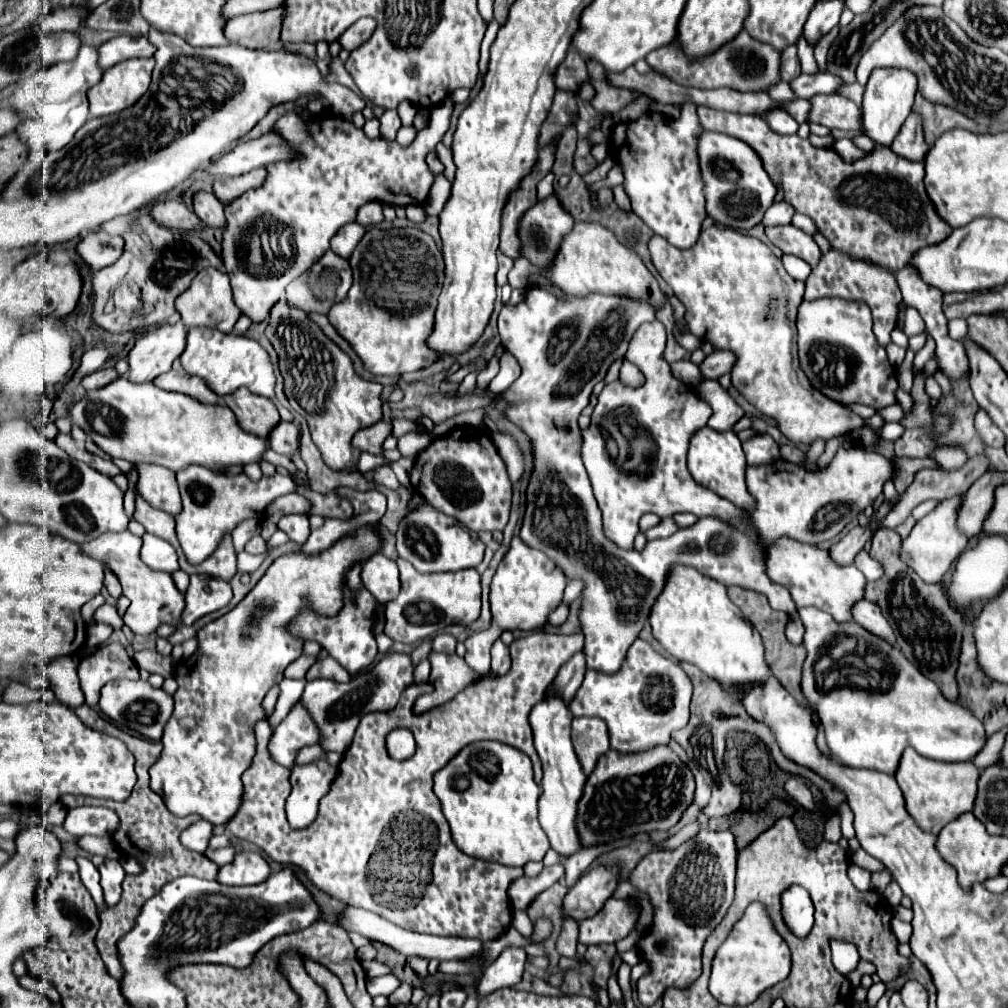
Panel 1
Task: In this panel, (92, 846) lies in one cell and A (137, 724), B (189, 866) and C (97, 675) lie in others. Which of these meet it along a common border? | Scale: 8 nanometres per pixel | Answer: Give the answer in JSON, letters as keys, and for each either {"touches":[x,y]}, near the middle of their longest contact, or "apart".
{"A":"apart","B":{"touches":[116,845]},"C":"apart"}

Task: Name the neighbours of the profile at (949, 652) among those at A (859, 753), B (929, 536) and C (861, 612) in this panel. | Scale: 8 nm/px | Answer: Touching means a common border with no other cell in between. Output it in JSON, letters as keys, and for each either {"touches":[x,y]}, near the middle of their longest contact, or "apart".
{"A":{"touches":[924,674]},"B":{"touches":[912,567]},"C":{"touches":[885,619]}}

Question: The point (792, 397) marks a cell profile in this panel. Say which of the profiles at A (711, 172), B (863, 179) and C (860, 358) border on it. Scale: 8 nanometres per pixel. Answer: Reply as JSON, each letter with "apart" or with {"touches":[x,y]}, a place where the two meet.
{"A":{"touches":[730,226]},"B":{"touches":[804,291]},"C":{"touches":[800,365]}}

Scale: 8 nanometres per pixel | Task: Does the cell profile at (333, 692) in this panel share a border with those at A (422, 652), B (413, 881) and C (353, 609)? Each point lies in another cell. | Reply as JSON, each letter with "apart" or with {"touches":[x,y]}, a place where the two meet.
{"A":{"touches":[411,659]},"B":{"touches":[376,711]},"C":{"touches":[362,669]}}

